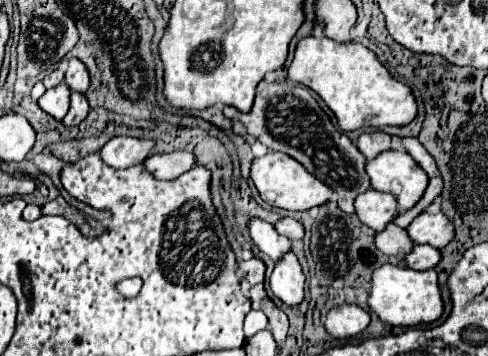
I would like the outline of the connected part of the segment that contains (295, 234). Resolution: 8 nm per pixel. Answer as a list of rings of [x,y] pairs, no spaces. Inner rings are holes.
[[[280,218],[274,224],[274,228],[278,230],[278,234],[282,234],[282,236],[286,236],[290,240],[302,240],[302,236],[304,236],[302,224],[298,220],[294,220],[294,218]]]

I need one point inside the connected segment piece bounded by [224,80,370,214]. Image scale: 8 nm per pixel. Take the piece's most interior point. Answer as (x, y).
(285, 117)

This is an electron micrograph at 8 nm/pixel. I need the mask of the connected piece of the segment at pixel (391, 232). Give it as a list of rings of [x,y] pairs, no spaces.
[[[388,224],[382,232],[376,232],[374,236],[374,242],[376,242],[376,248],[388,256],[406,256],[414,242],[410,240],[410,236],[406,234],[404,228],[398,228],[396,224]]]

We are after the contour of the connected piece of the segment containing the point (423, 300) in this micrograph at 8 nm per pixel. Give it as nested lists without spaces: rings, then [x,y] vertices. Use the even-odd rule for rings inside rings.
[[[384,264],[374,270],[372,274],[372,288],[368,296],[368,306],[378,318],[390,326],[418,326],[430,324],[440,318],[442,314],[442,298],[438,290],[438,276],[434,270],[412,270],[400,268],[394,264]]]

